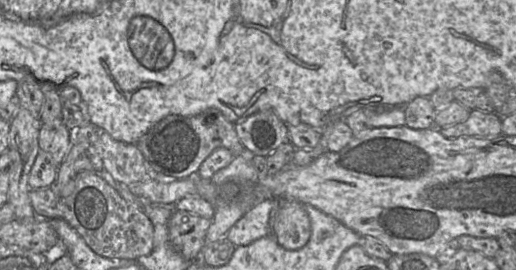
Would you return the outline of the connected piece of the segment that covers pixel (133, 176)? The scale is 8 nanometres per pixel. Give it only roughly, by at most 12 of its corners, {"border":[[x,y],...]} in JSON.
{"border":[[95,131],[102,174],[130,186],[175,181],[136,144]]}

